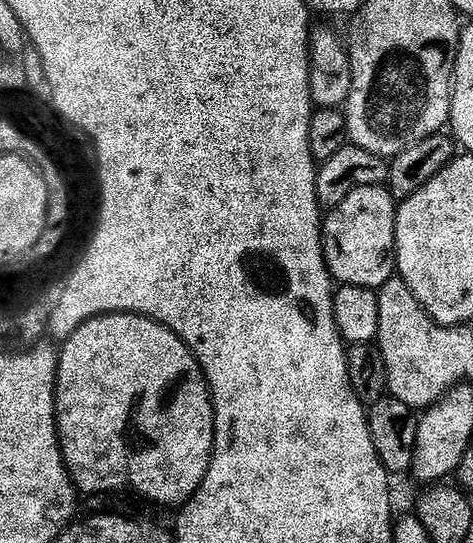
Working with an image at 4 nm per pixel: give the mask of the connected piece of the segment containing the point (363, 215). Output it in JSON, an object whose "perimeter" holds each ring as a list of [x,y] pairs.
{"perimeter":[[[358,184],[336,203],[333,211],[323,218],[325,262],[334,279],[341,284],[356,284],[379,288],[390,277],[391,255],[395,247],[397,207],[394,195],[384,185]]]}

